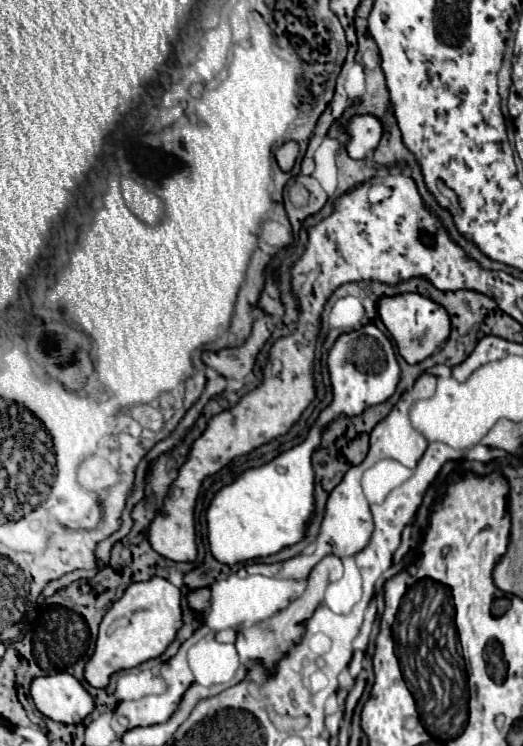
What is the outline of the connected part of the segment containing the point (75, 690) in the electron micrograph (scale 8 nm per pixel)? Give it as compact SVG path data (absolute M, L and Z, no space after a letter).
M70 674L36 678L30 696L44 716L62 724L80 724L96 708L88 690Z

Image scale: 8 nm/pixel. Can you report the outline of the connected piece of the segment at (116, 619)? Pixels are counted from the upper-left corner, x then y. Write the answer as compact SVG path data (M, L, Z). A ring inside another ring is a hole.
M158 576L150 578L148 582L130 584L124 596L112 604L112 608L100 622L96 650L84 670L88 684L94 688L106 688L114 672L128 670L146 660L158 658L176 638L180 628L182 628L182 594L174 584Z

